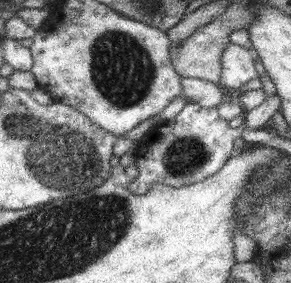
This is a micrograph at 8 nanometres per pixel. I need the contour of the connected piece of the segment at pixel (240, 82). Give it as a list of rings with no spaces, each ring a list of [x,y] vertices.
[[[231,42],[223,54],[221,86],[234,90],[245,86],[250,80],[257,79],[259,75],[254,59],[256,59],[254,50],[243,49]]]

